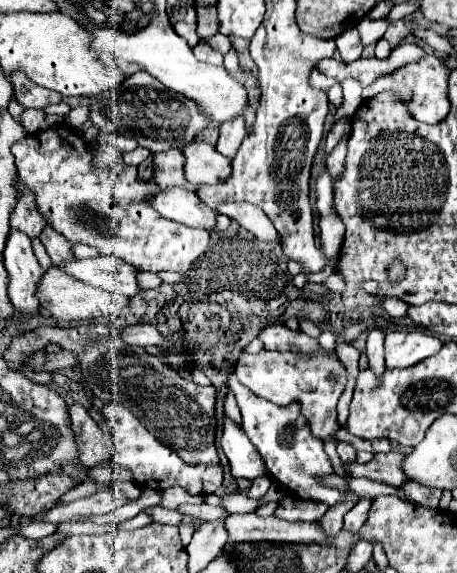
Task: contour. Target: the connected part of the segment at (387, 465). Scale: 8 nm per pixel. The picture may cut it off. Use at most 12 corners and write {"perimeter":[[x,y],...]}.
{"perimeter":[[375,453],[373,461],[345,463],[351,477],[401,485],[403,453]]}

